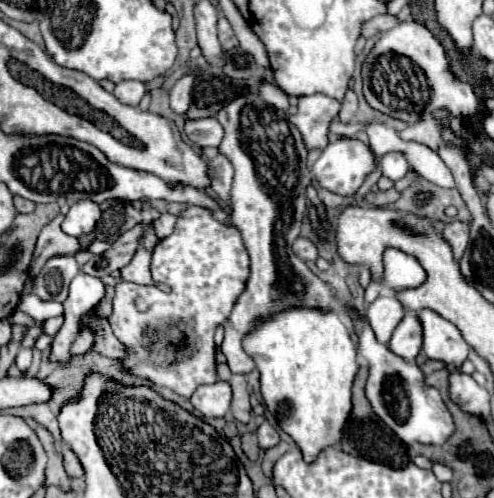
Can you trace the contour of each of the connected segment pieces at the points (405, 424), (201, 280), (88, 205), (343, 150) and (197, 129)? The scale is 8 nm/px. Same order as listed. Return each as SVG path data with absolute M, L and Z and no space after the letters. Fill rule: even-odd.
M342 306L346 318L350 318L358 340L360 340L360 354L368 360L370 372L368 372L368 382L366 382L366 398L372 404L372 410L390 426L398 438L406 444L412 442L422 442L422 444L444 444L450 434L454 432L454 420L442 398L434 398L434 386L426 384L424 372L396 356L386 344L380 344L366 320L358 310Z
M188 206L176 216L174 232L160 240L152 252L152 278L154 282L166 284L170 292L162 292L156 286L140 286L132 282L118 282L114 294L114 310L110 324L114 336L126 346L124 368L138 378L146 378L156 386L166 386L182 398L190 398L192 392L202 384L214 384L216 378L216 352L214 352L214 330L222 324L238 296L246 288L250 276L250 258L246 246L236 228L224 226L212 218L208 210Z
M80 200L74 206L70 206L66 220L62 224L62 230L70 236L82 236L96 228L96 222L100 220L100 208L96 202Z
M340 138L322 150L312 172L322 188L340 196L352 196L374 166L372 150L364 142Z
M216 118L186 120L184 132L200 148L204 148L204 146L220 146L222 136L224 136L224 128L220 126L220 122Z

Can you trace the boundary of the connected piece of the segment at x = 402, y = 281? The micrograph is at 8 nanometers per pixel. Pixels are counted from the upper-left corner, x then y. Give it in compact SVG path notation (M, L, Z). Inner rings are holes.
M386 248L384 250L384 274L382 284L392 292L402 292L410 288L418 288L426 282L426 270L418 262L418 258L398 250Z

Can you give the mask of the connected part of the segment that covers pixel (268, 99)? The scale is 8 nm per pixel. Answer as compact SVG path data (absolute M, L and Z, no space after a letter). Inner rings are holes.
M262 78L258 88L260 88L260 96L264 98L266 104L270 104L270 106L274 106L278 110L288 110L288 96L282 90L278 90L274 84L270 84L270 82L266 82Z

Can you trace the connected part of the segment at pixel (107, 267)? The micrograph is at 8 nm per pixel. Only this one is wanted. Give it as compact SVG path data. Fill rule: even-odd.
M138 226L132 230L126 230L116 242L112 242L110 250L106 250L100 256L92 256L92 260L86 266L82 266L82 272L96 276L96 278L102 278L114 270L124 268L132 260L132 256L136 254L136 250L140 248L138 238L140 238Z

